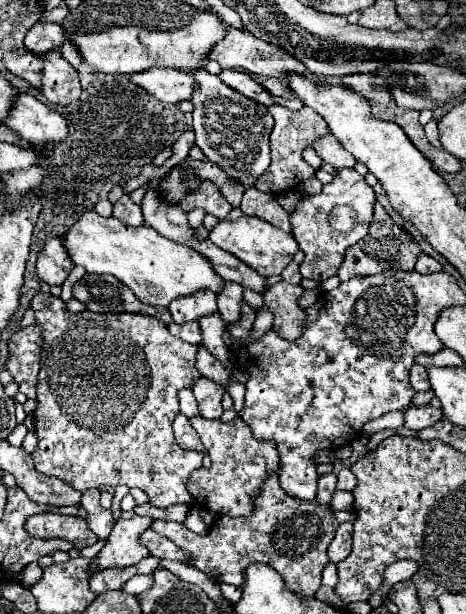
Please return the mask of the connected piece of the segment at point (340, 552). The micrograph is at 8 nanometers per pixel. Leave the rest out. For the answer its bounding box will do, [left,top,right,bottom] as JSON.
[328,524,352,562]

